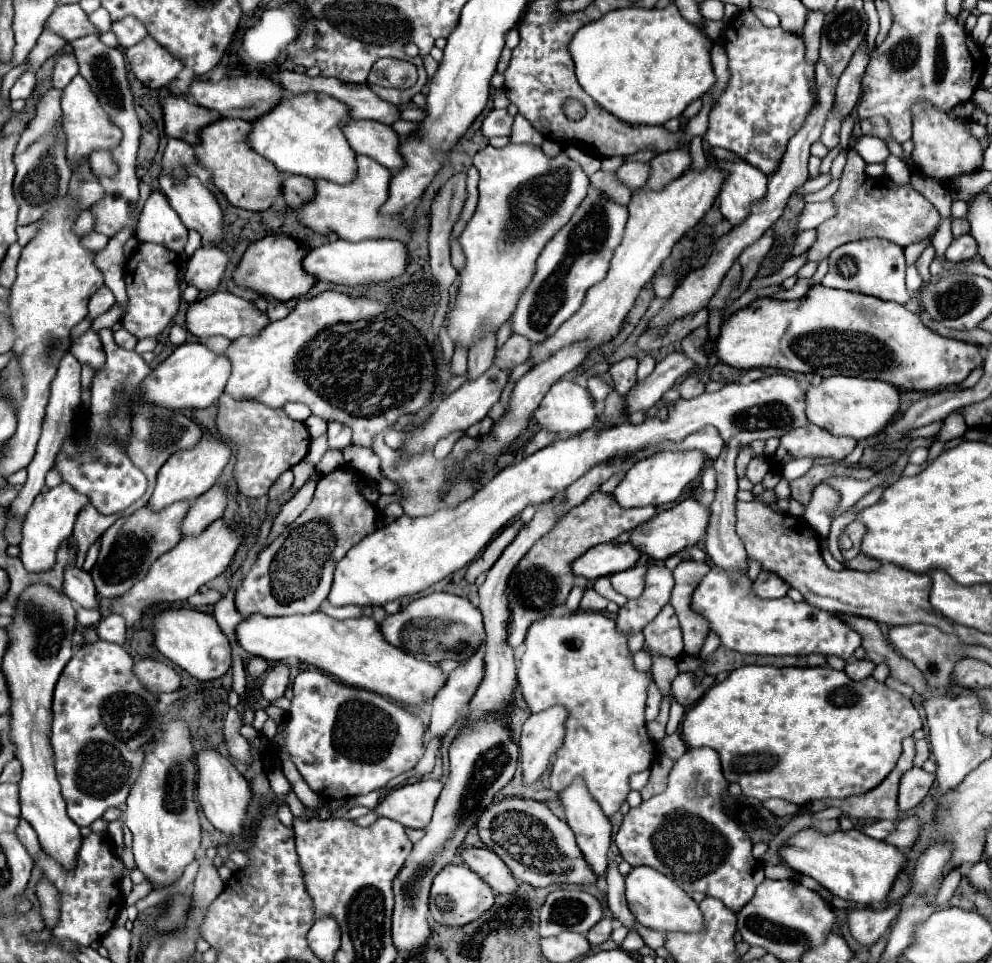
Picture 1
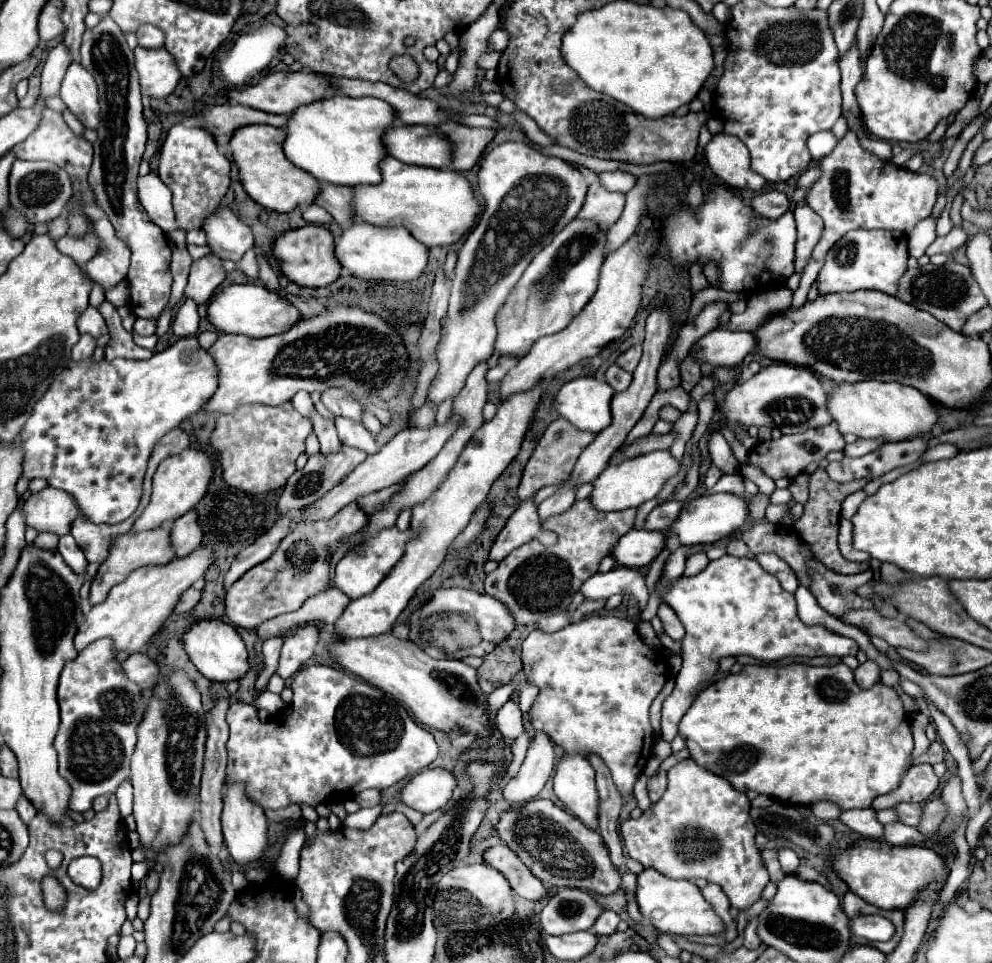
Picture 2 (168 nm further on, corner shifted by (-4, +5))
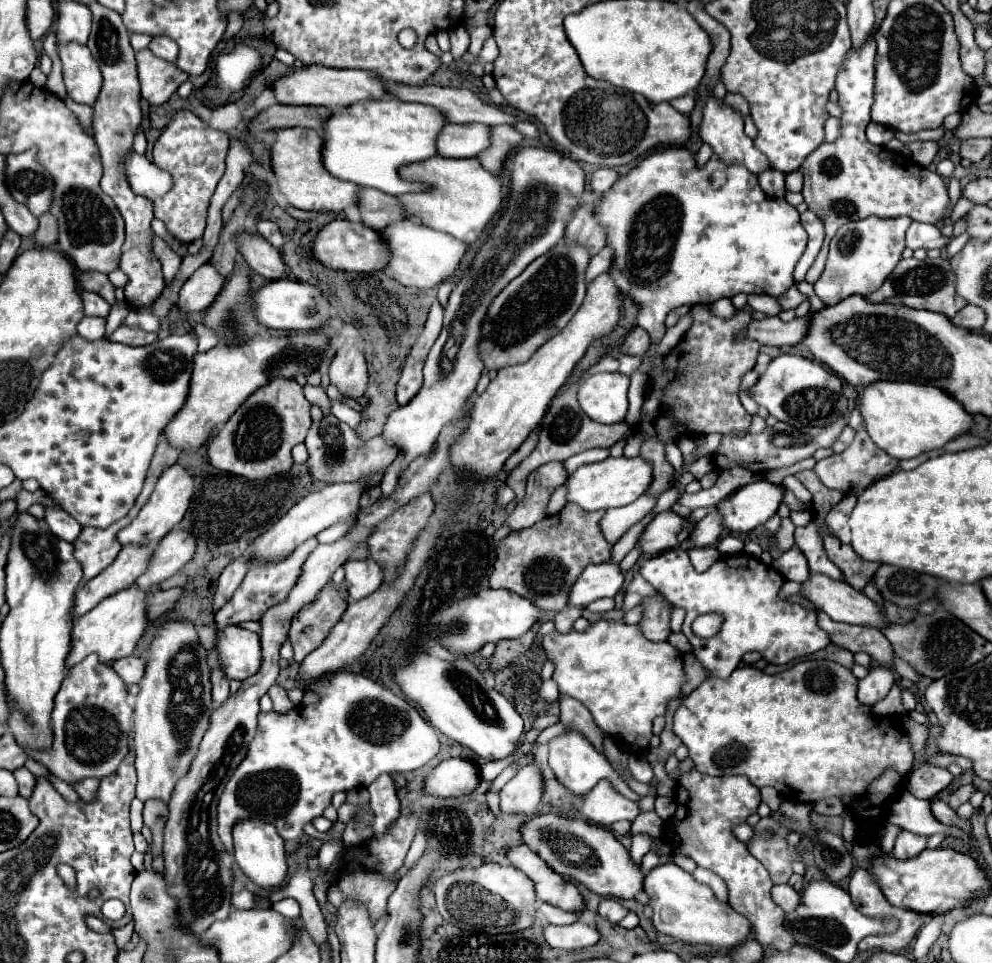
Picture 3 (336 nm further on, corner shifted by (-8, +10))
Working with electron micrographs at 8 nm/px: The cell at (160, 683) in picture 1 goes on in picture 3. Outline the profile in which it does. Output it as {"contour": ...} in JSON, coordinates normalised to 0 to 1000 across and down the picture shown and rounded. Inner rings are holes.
{"contour":[[[126,681],[122,685],[116,685],[112,690],[112,694],[120,700],[120,704],[126,710],[138,710],[144,704],[144,696],[146,696],[146,687],[136,683],[136,681]]]}

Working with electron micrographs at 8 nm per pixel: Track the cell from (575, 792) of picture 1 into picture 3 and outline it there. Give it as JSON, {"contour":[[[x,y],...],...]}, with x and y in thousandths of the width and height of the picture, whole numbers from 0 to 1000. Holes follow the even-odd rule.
{"contour":[[[572,758],[559,766],[553,768],[553,781],[551,781],[551,793],[557,800],[557,804],[561,806],[561,810],[576,820],[578,825],[586,825],[590,827],[602,812],[606,809],[613,809],[619,815],[619,818],[624,823],[634,829],[637,832],[644,832],[645,827],[636,820],[633,815],[625,809],[624,804],[616,798],[614,789],[582,758]]]}

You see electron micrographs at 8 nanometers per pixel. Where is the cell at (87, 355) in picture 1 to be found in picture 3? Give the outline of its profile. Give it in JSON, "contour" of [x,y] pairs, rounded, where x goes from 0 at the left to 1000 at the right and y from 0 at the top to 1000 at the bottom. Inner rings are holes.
{"contour":[[[84,301],[82,309],[84,309],[84,324],[86,324],[88,328],[104,328],[104,330],[108,330],[110,320],[112,320],[112,318],[108,316],[108,312],[104,312],[100,305],[88,303],[88,301]]]}

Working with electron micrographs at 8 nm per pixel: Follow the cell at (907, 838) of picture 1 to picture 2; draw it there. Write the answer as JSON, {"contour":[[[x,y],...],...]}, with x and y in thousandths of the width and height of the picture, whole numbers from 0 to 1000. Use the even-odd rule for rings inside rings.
{"contour":[[[939,830],[930,834],[930,846],[928,846],[928,855],[924,863],[928,867],[939,867],[945,863],[947,853],[951,853],[951,834],[947,830]]]}

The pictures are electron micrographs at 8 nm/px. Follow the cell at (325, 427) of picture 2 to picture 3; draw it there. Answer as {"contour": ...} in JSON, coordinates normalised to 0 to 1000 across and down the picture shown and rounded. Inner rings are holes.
{"contour":[[[307,399],[307,413],[314,417],[314,420],[322,420],[326,428],[332,428],[332,413],[328,409],[328,405],[324,401],[314,401],[314,399]]]}

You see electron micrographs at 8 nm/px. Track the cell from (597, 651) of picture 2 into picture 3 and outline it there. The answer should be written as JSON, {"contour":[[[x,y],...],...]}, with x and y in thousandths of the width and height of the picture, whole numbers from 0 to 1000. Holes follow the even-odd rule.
{"contour":[[[604,644],[596,648],[592,656],[564,658],[555,656],[547,663],[547,673],[551,683],[559,687],[557,706],[564,710],[564,719],[582,725],[586,731],[594,735],[600,752],[616,762],[622,771],[630,771],[630,775],[638,781],[646,781],[652,777],[656,768],[656,750],[662,744],[670,744],[672,731],[676,725],[686,725],[686,714],[693,710],[693,702],[689,696],[689,677],[676,671],[674,667],[654,667],[648,658],[644,658],[642,650],[632,650],[626,644]]]}

